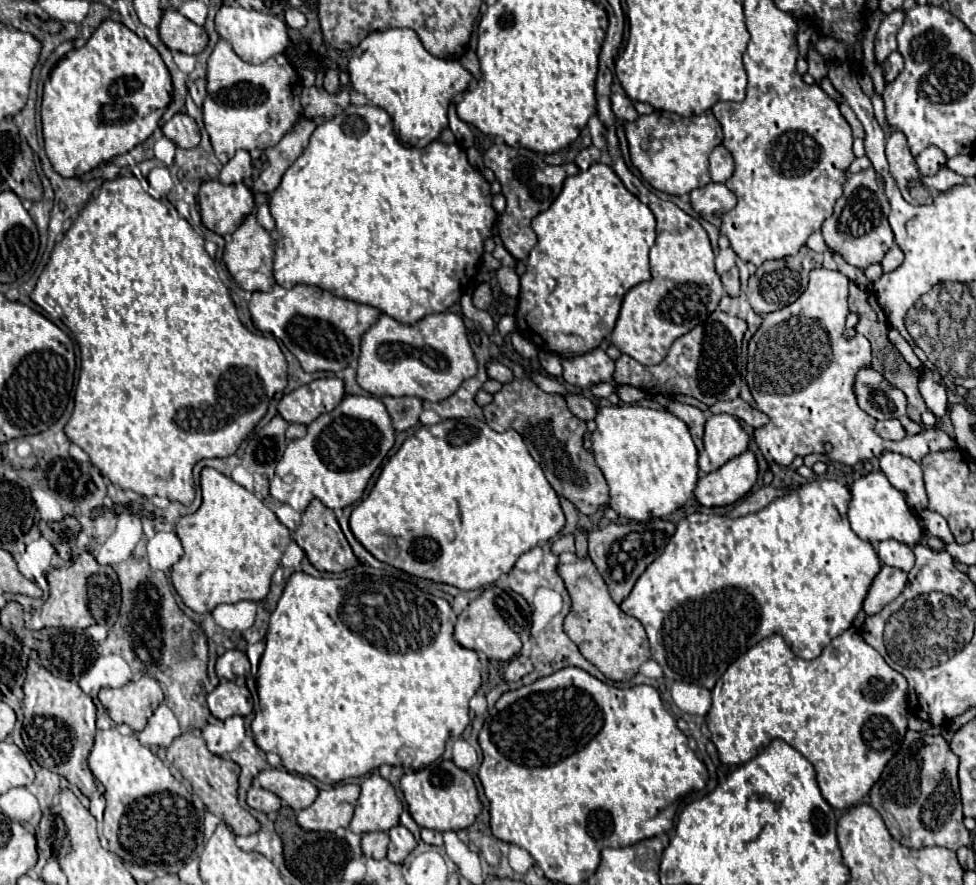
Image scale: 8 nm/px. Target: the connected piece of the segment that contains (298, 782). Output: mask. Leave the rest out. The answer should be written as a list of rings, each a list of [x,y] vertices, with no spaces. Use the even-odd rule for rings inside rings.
[[[267,768],[257,774],[257,782],[285,800],[295,812],[309,808],[317,798],[317,788],[303,776],[291,774],[283,768]]]

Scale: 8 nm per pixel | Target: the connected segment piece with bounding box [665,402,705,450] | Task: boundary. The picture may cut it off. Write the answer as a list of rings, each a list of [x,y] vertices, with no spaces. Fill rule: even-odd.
[[[669,402],[665,406],[667,412],[671,412],[673,416],[677,416],[679,420],[683,420],[693,436],[695,446],[701,450],[703,448],[703,426],[705,426],[705,414],[699,408],[693,408],[689,404],[681,404],[681,402]]]

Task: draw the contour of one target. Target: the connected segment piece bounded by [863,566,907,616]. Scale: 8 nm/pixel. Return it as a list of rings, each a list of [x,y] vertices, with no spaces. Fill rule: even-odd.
[[[881,566],[881,572],[875,576],[875,580],[863,600],[863,612],[867,616],[877,614],[879,610],[883,610],[883,606],[893,602],[901,594],[905,584],[907,584],[905,572],[901,572],[897,568]]]

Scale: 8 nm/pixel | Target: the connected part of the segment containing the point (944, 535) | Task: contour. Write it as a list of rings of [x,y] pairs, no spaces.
[[[923,510],[919,514],[919,524],[921,524],[921,528],[923,528],[923,532],[927,536],[941,538],[945,544],[955,542],[953,534],[951,534],[951,530],[949,530],[949,526],[947,526],[947,522],[945,522],[945,518],[941,514],[937,514],[933,510]]]

